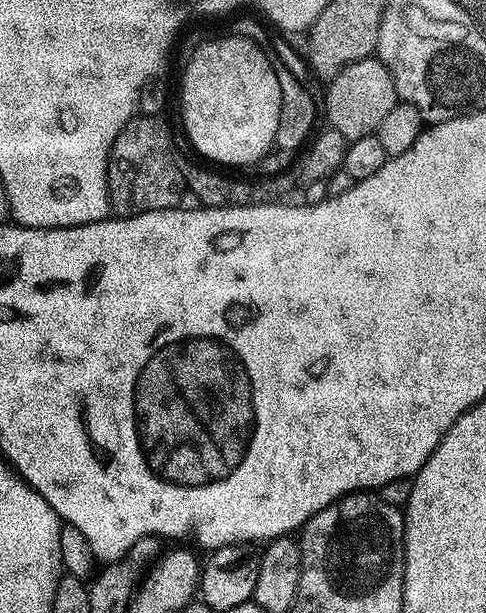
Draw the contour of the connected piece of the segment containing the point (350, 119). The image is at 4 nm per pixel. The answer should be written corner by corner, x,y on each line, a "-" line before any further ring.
378,58
359,60
350,66
346,66
337,76
332,77
327,88
328,93
325,94
324,100
322,96
323,115
325,112
328,115
327,123
330,127
338,130
338,134
342,134
345,140
349,142
357,140
358,138
366,138
378,131
382,118
386,118
386,114
390,114
390,110
394,110
394,106
398,102
392,72

